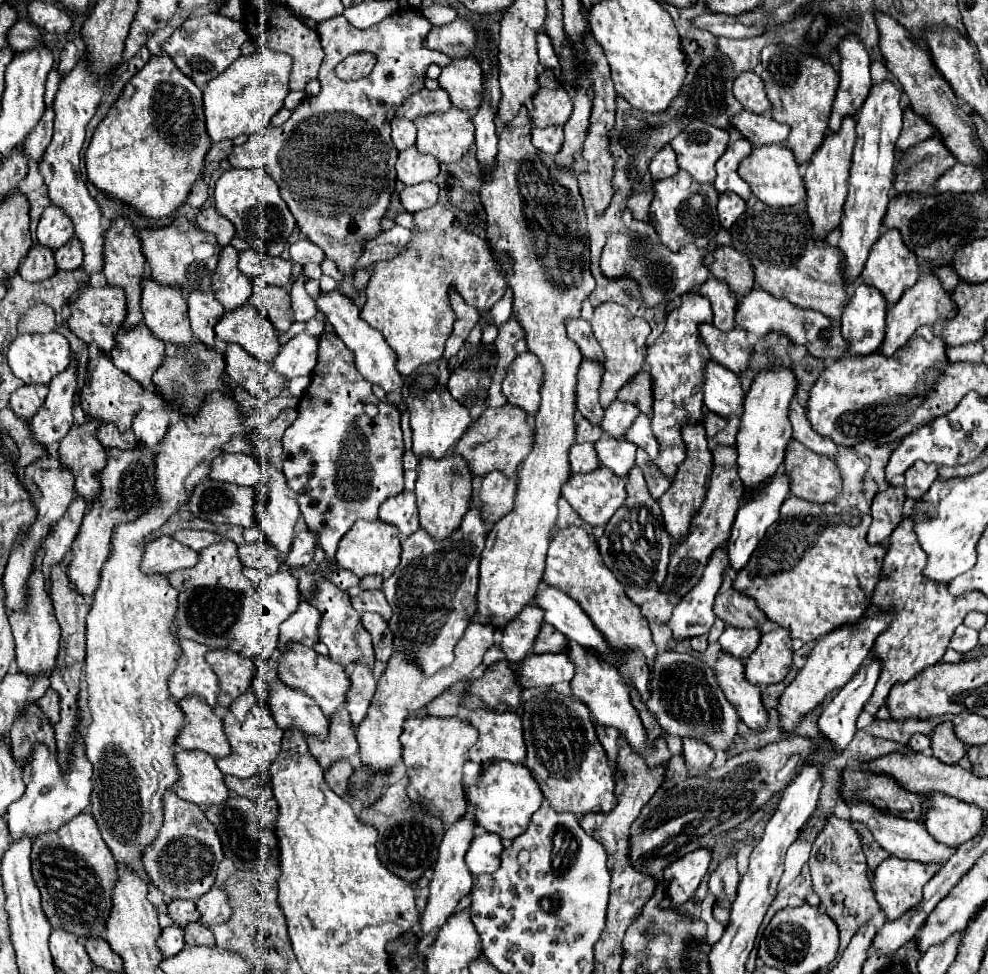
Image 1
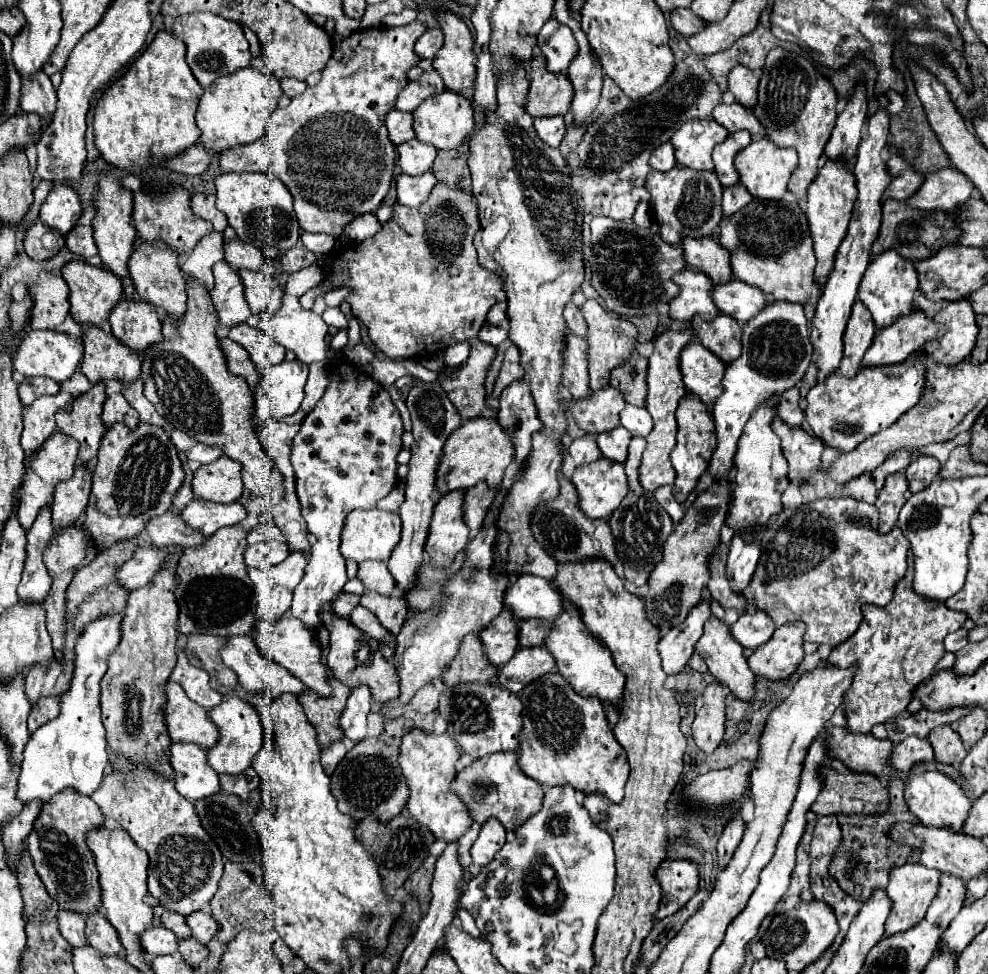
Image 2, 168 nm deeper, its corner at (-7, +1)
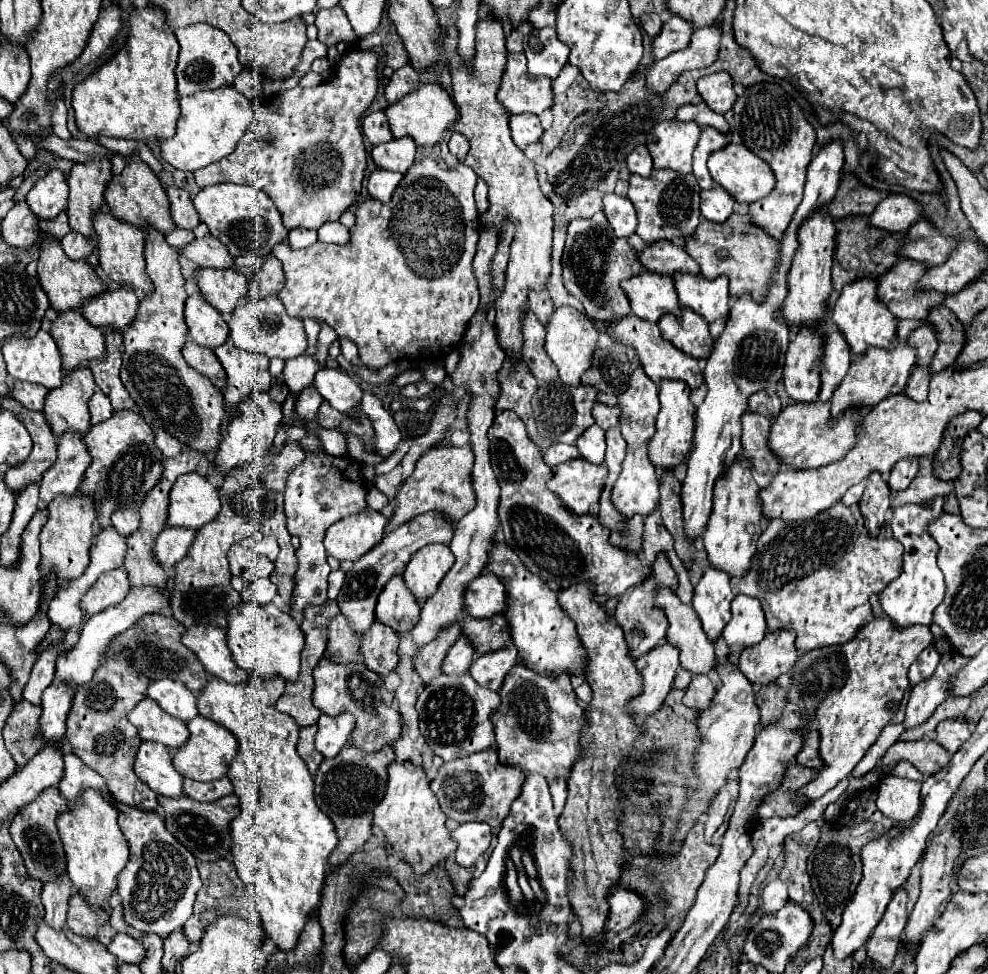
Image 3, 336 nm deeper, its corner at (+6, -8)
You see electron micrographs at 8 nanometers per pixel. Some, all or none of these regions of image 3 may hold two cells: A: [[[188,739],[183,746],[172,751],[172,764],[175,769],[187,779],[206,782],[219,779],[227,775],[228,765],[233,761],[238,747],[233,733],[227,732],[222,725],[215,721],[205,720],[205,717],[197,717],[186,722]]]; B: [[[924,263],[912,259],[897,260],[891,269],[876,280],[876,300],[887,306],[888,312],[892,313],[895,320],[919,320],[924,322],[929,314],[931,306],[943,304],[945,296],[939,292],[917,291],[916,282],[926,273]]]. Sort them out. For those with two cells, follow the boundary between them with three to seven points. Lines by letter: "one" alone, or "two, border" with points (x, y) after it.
A: one
B: one

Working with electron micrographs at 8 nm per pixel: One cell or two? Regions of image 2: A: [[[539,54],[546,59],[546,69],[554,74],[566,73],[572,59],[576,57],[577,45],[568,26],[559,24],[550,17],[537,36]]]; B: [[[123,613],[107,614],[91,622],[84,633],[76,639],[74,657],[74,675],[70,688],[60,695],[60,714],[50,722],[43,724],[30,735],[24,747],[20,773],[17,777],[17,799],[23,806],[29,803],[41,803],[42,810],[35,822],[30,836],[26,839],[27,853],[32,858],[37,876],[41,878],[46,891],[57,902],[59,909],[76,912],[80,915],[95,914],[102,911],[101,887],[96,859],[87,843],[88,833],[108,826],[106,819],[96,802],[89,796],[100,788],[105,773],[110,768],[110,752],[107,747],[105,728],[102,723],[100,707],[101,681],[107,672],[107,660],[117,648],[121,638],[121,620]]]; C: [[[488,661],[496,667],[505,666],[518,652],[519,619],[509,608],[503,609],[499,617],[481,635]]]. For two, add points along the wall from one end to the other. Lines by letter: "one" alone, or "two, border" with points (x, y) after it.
A: one
B: two, border (88, 797), (78, 794), (74, 790), (61, 790), (57, 791), (42, 805)
C: one

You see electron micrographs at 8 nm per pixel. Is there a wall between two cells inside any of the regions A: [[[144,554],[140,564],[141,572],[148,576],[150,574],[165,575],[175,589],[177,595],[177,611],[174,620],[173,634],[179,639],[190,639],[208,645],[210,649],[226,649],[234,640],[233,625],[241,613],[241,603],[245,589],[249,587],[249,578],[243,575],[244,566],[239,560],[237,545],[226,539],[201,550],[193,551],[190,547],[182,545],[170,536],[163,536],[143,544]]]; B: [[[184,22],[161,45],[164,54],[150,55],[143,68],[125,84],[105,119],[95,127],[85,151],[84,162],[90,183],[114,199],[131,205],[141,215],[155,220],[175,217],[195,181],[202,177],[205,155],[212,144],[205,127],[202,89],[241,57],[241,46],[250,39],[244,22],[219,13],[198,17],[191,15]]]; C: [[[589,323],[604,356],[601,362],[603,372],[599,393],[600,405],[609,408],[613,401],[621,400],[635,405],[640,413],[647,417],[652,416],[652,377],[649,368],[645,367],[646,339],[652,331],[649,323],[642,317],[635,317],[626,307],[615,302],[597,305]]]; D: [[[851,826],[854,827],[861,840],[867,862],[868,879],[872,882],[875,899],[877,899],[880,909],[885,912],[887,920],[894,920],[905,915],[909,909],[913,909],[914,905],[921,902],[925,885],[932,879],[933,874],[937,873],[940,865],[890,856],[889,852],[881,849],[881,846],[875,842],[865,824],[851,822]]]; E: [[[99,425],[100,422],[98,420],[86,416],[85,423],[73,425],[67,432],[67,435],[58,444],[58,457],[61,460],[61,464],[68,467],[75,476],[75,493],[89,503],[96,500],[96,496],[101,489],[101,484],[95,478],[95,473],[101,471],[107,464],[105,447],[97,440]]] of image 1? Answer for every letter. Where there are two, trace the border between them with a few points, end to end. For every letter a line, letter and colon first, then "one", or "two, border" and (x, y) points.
A: two, border (199, 552), (198, 559), (193, 566), (172, 570), (166, 576)
B: two, border (164, 54), (183, 72), (201, 90)
C: two, border (644, 367), (616, 393), (616, 399)
D: two, border (889, 856), (876, 867), (873, 873), (873, 881)
E: one

